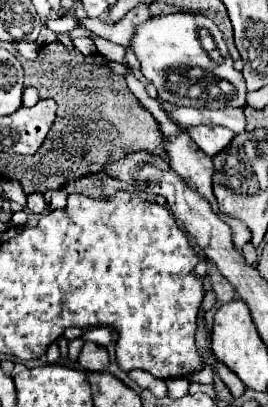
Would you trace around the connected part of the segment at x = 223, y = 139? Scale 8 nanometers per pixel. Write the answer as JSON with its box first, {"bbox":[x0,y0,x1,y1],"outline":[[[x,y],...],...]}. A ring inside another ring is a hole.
{"bbox":[188,126,234,156],"outline":[[[196,126],[196,128],[190,128],[188,134],[198,144],[198,148],[208,156],[216,156],[234,138],[232,130],[228,130],[228,128],[212,128],[212,126]]]}

